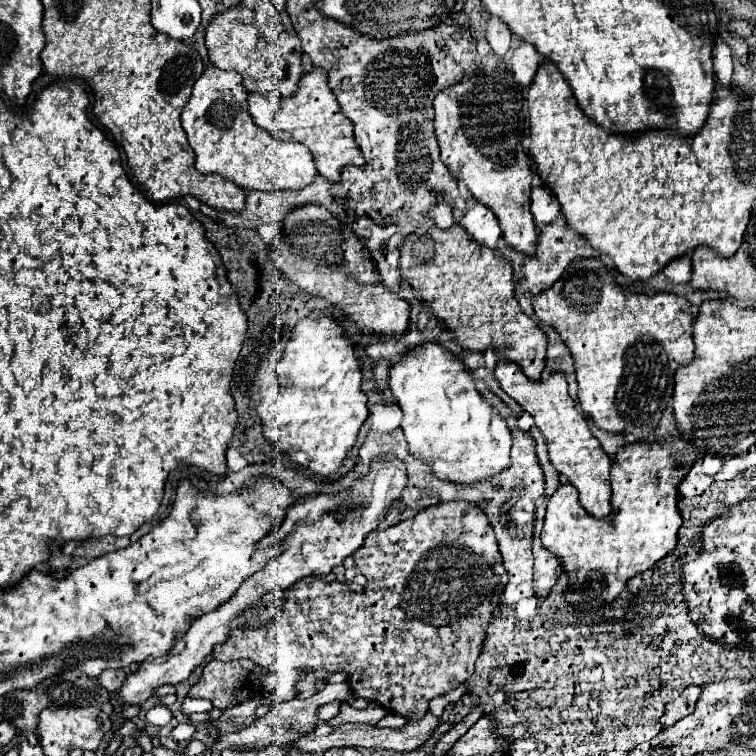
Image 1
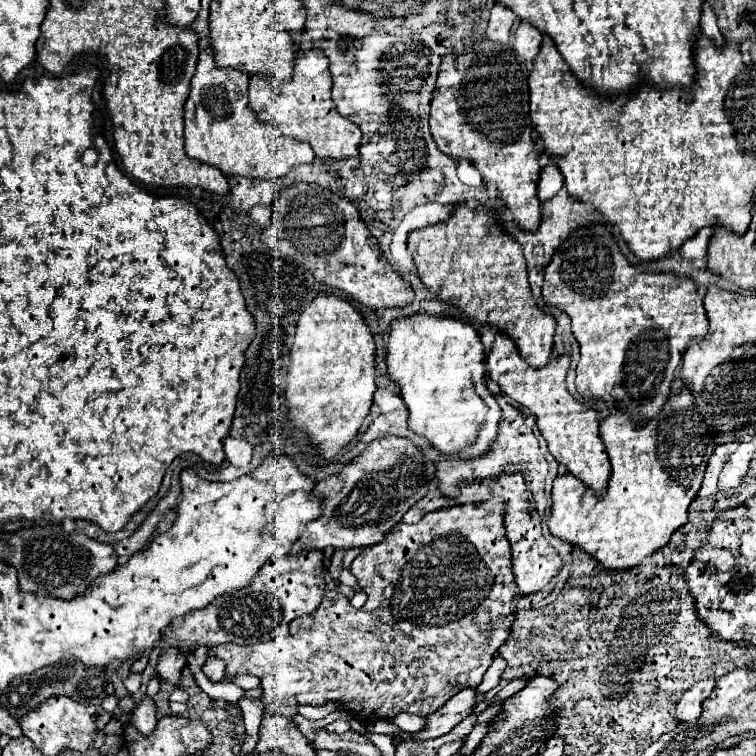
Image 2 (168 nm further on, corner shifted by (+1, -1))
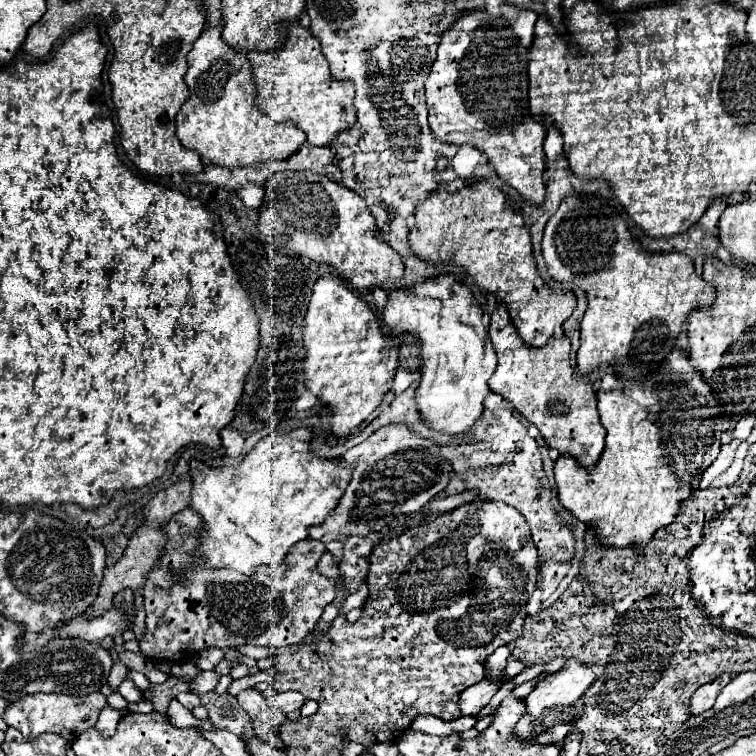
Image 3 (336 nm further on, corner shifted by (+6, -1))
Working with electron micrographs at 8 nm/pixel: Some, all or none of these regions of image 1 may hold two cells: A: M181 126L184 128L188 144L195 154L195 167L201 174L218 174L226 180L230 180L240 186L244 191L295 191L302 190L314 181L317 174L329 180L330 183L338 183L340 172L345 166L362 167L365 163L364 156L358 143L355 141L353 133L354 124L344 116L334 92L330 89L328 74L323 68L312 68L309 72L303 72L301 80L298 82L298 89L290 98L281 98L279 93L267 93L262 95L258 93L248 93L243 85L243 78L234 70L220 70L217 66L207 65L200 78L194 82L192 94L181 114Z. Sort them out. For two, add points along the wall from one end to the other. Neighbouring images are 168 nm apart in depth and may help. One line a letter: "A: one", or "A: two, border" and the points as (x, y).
A: two, border (249, 93), (247, 112), (253, 121), (276, 137), (303, 144), (312, 155), (317, 173)

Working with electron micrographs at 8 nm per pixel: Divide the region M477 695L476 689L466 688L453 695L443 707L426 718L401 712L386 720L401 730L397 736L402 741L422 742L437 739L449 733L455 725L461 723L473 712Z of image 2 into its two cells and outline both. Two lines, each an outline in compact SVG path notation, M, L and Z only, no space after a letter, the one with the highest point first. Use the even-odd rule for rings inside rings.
M466 688L456 693L443 705L426 717L425 727L417 733L399 731L398 738L402 741L427 741L437 739L449 733L455 725L461 723L473 712L476 705L476 689Z
M407 712L397 713L397 715L392 716L392 718L386 718L386 720L401 731L405 731L405 733L421 731L425 727L426 722L425 717L419 717L419 715L412 715Z

